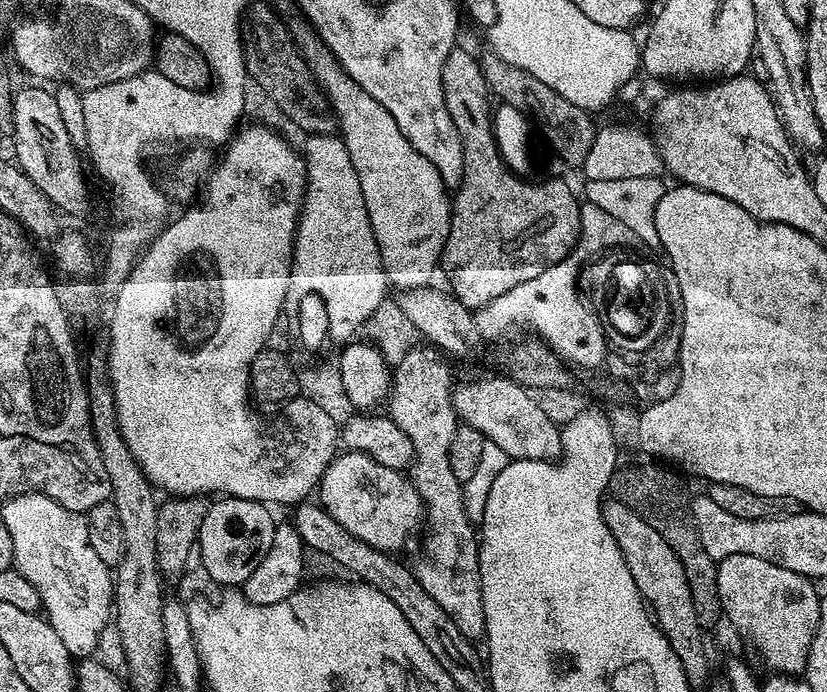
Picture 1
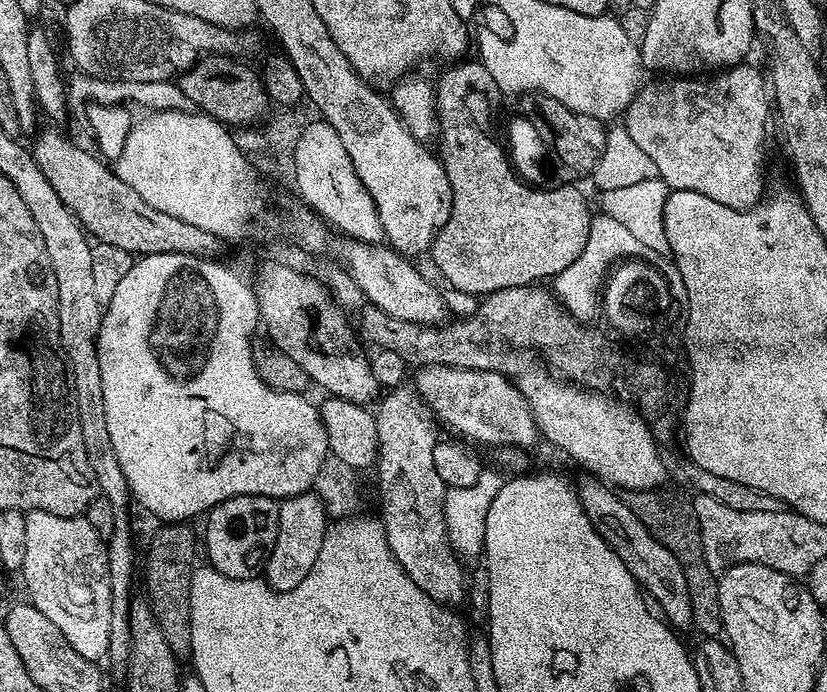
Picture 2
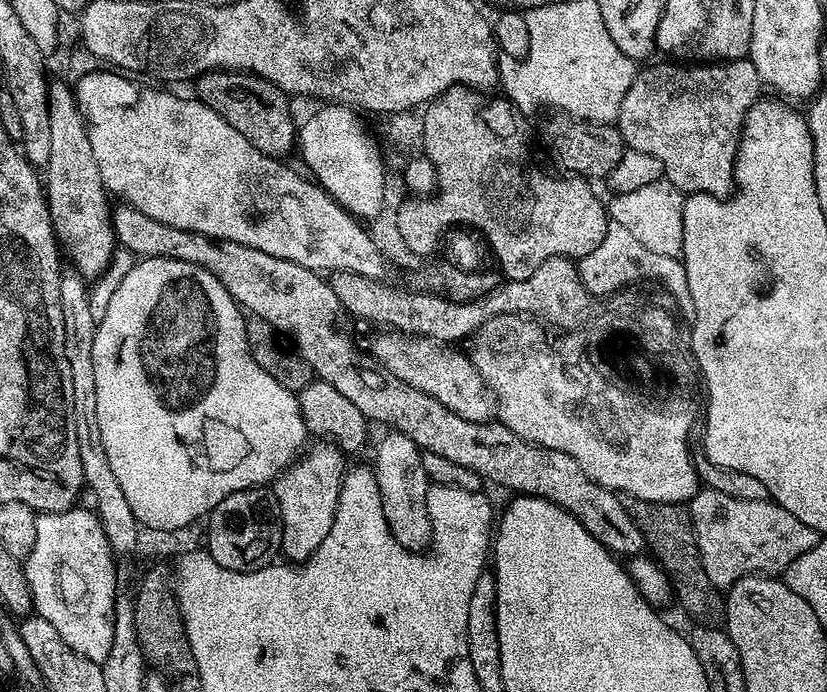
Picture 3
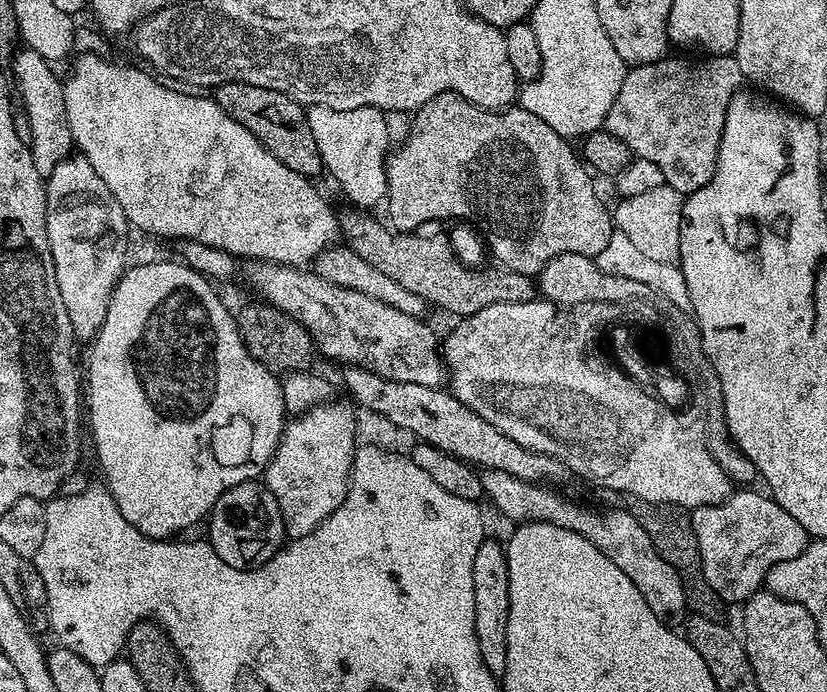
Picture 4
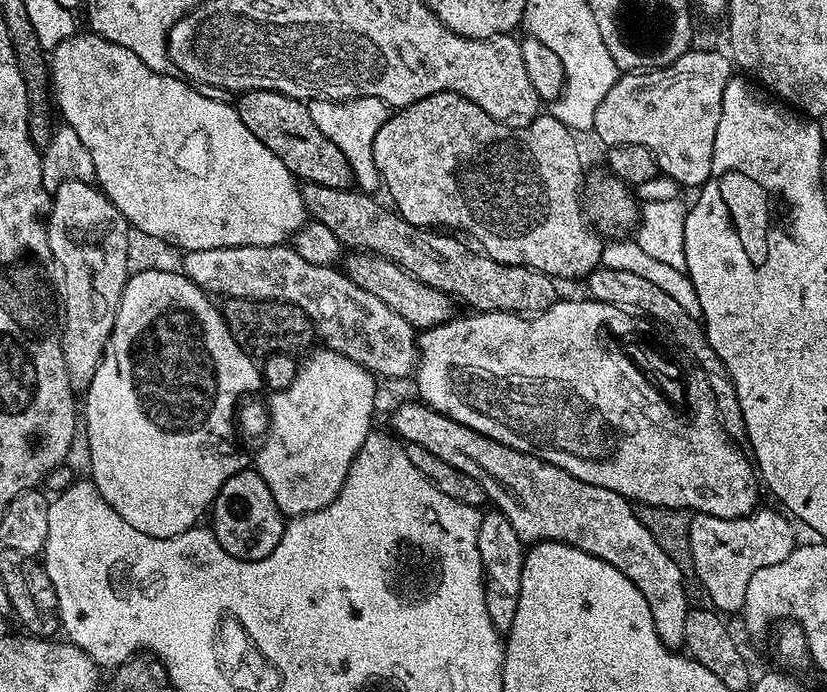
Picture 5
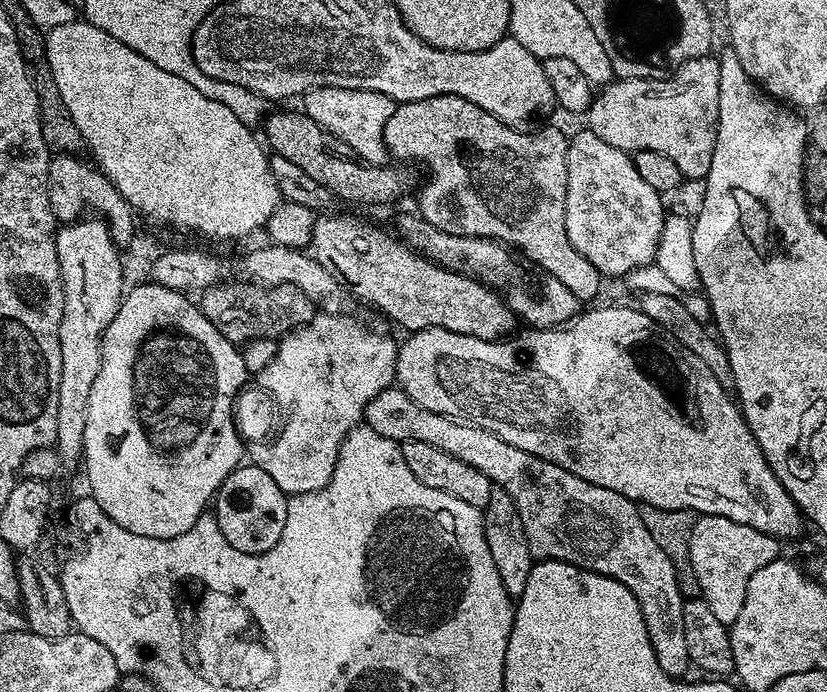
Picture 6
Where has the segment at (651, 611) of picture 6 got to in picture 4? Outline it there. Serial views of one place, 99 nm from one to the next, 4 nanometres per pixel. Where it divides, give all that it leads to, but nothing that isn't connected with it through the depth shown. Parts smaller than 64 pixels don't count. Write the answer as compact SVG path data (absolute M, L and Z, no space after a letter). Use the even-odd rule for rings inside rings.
M502 470L481 471L480 481L484 487L484 496L492 499L493 506L511 522L550 522L554 526L574 530L594 542L594 546L598 546L598 550L602 550L602 554L606 554L606 558L610 558L610 562L614 562L614 566L618 566L618 570L622 570L622 574L626 574L626 578L638 586L642 598L646 598L650 610L654 610L660 620L676 622L672 620L685 615L688 603L680 576L674 566L670 566L670 562L666 562L666 558L654 550L650 534L646 534L646 530L642 530L642 526L638 526L638 522L623 507L595 512L568 496L560 497L555 487L522 482L522 478L514 478L514 474L502 474Z

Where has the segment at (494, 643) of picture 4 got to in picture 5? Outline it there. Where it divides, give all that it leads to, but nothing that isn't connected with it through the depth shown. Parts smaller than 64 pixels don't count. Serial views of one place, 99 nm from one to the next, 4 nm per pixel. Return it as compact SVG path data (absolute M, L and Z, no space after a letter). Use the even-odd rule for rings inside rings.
M488 510L481 515L478 526L478 558L484 571L484 593L486 594L486 614L490 614L490 622L494 622L497 632L506 634L514 622L514 614L518 611L518 594L522 590L522 566L526 545L518 538L518 530L510 526L510 518L495 510Z

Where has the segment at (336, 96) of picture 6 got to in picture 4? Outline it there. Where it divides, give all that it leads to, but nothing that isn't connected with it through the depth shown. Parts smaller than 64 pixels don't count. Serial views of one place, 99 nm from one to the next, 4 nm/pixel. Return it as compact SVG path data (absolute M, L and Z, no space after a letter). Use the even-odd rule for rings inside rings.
M311 105L307 109L310 130L314 134L314 142L318 142L320 157L324 163L324 172L336 179L336 184L353 200L360 210L372 210L375 204L383 205L388 194L388 179L384 169L388 148L389 117L378 108L362 106L358 110L334 110L330 106Z

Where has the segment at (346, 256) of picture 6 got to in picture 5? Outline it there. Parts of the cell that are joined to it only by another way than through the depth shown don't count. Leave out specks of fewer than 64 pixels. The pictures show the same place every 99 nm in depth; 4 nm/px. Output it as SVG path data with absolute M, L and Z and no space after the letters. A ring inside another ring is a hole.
M359 250L353 251L349 256L352 257L348 260L348 268L346 267L347 276L358 286L362 286L362 290L367 290L369 294L374 294L374 298L386 302L386 306L390 306L394 314L402 314L402 318L406 318L412 328L433 328L445 324L457 315L458 308L453 297L442 290L434 290L434 286L426 286L421 280L402 270L402 266L390 262L386 257Z

